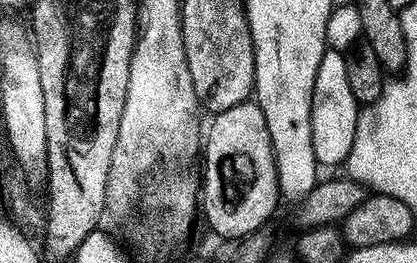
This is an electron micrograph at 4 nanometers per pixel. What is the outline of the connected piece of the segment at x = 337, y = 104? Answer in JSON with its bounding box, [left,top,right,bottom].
[314,48,361,166]

